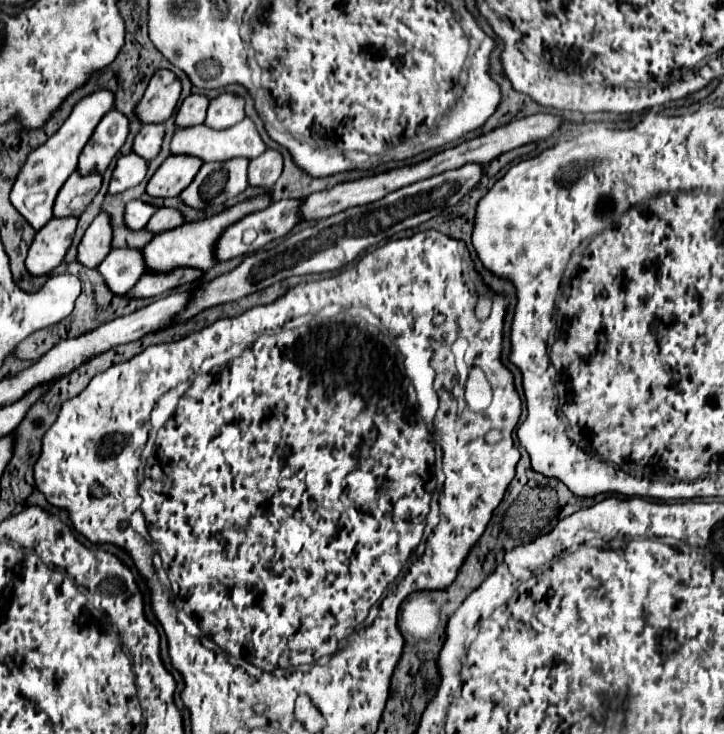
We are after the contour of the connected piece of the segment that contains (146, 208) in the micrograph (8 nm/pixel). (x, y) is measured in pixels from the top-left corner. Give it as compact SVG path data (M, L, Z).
M130 201L126 205L126 221L130 223L130 227L134 229L142 229L146 227L146 223L150 221L150 217L158 211L156 205L152 203L144 203L144 201Z

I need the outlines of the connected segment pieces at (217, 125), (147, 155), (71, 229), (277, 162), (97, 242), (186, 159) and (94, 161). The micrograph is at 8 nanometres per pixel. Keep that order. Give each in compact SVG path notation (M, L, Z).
M222 93L210 101L206 125L214 129L226 129L244 119L244 97L234 93Z
M164 123L144 125L134 139L134 153L140 153L146 161L152 161L160 153L162 141L164 141Z
M68 215L66 219L50 219L50 223L36 233L36 239L30 245L26 257L28 271L32 275L48 275L52 269L56 269L72 245L76 227L78 217L74 215Z
M266 149L258 159L250 161L248 183L254 187L272 187L282 175L284 157L276 149Z
M102 211L86 229L86 235L78 247L78 261L86 267L98 267L112 249L112 235L110 215Z
M170 155L148 181L146 191L152 197L176 197L192 183L202 163L204 161L194 155Z
M118 109L106 113L78 159L80 163L78 171L82 175L90 171L104 173L114 155L124 145L128 133L130 133L130 119L124 113L120 113Z

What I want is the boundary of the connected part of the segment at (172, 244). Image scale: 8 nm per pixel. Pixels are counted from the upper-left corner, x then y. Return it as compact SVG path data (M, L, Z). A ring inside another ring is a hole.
M262 193L256 197L250 197L242 203L236 203L234 207L222 209L220 213L214 213L206 219L200 221L190 221L184 223L180 227L174 227L170 231L158 233L146 247L144 247L144 255L146 255L146 265L148 271L170 271L174 267L198 267L202 271L208 271L210 267L216 265L216 243L222 237L222 233L226 231L226 227L230 227L232 223L240 221L242 217L254 213L254 211L262 211L272 203L272 195L270 193Z

